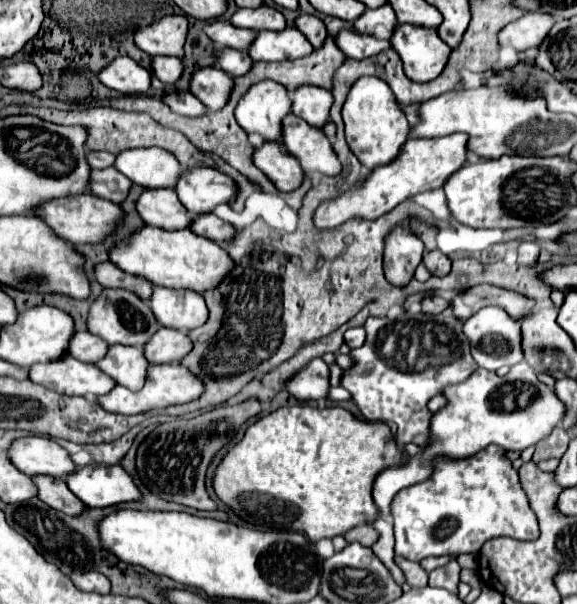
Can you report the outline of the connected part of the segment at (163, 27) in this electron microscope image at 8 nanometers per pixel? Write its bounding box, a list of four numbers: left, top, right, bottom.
[137,16,189,58]

